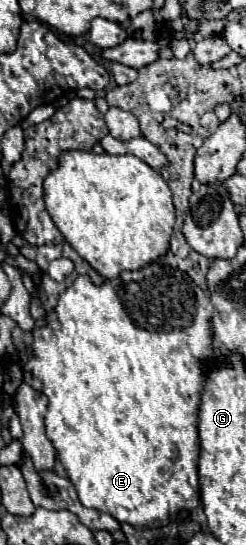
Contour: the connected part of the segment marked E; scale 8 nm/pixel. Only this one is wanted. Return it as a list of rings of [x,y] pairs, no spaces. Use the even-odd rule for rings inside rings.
[[[150,263],[140,271],[124,271],[120,277],[104,281],[102,285],[94,285],[88,275],[76,277],[76,281],[58,297],[56,307],[52,313],[46,315],[44,327],[34,327],[34,343],[32,343],[32,359],[28,361],[30,371],[36,379],[44,385],[44,395],[48,397],[48,411],[46,411],[46,435],[56,447],[58,459],[62,461],[68,479],[76,487],[76,493],[80,497],[80,503],[84,507],[98,509],[102,513],[112,515],[120,523],[130,523],[134,527],[152,527],[152,525],[166,525],[176,515],[186,509],[192,511],[198,505],[198,431],[196,431],[196,419],[198,419],[198,405],[200,405],[200,391],[204,385],[204,375],[207,370],[206,363],[213,358],[210,349],[212,333],[210,329],[210,317],[212,317],[212,303],[204,295],[204,291],[180,269],[174,269],[170,265],[158,265]]]

